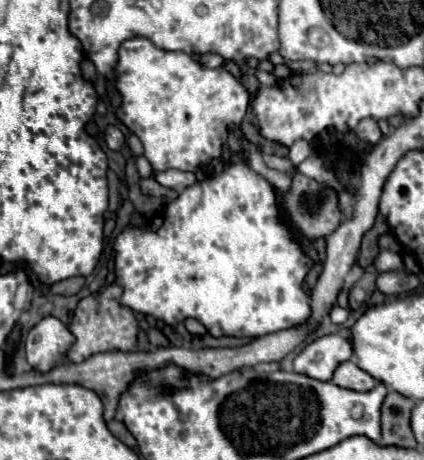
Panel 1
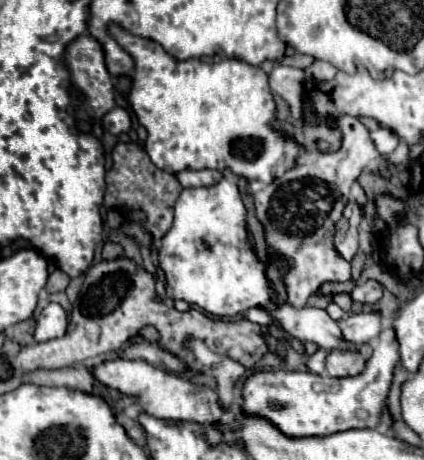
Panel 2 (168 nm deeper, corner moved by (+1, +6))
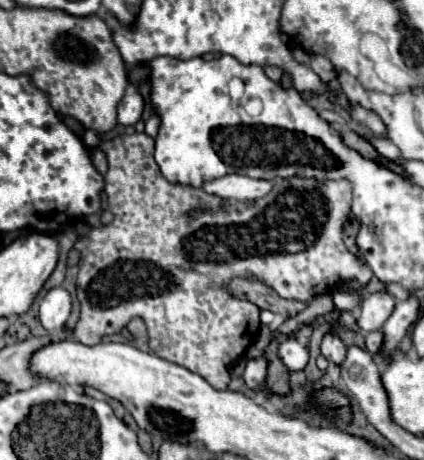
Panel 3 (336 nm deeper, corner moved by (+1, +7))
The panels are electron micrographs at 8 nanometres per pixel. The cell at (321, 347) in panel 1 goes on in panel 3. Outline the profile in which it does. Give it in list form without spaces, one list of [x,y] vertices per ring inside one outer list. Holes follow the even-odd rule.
[[[386,291],[366,295],[362,305],[360,305],[360,315],[356,319],[356,325],[364,333],[380,331],[382,325],[386,323],[386,319],[392,315],[394,303],[396,303],[396,299],[390,293],[386,293]]]

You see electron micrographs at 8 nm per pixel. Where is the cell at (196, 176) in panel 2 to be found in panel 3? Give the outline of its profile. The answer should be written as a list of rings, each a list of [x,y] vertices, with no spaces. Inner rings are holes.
[[[224,175],[212,181],[204,181],[202,189],[228,201],[254,201],[258,197],[264,197],[272,189],[272,183],[246,175]]]

